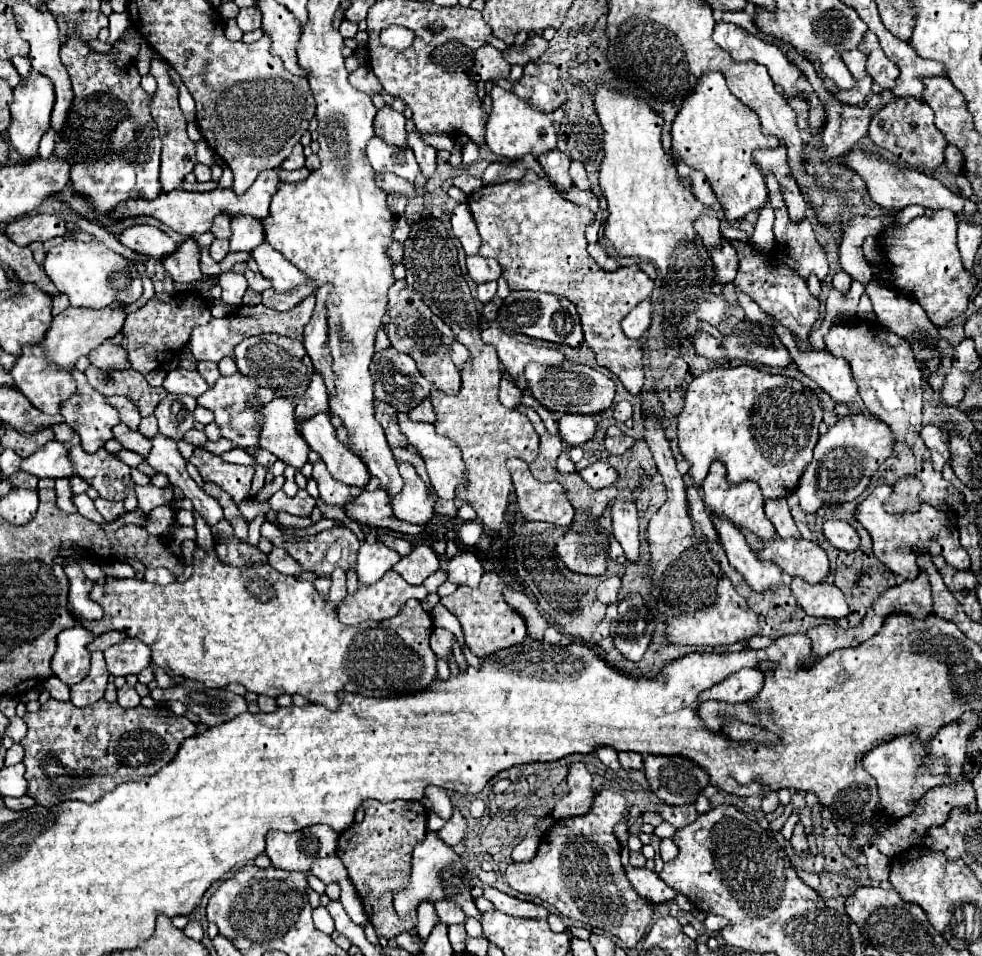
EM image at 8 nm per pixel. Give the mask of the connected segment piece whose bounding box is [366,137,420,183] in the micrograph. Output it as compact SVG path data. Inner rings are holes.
M372 137L366 147L368 161L378 173L396 173L398 177L414 183L420 169L410 147L394 147L384 143L380 137Z

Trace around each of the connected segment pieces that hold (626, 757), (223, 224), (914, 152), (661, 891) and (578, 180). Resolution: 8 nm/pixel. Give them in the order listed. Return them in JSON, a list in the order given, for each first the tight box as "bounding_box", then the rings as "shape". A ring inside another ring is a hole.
[{"bounding_box":[618,753,642,769],"shape":[[[618,753],[622,769],[642,769],[642,755],[640,753]]]},{"bounding_box":[210,215,232,239],"shape":[[[218,215],[218,217],[214,219],[210,231],[212,231],[218,239],[230,239],[230,233],[232,233],[230,221],[232,221],[232,219],[230,219],[228,215]]]},{"bounding_box":[868,97,946,169],"shape":[[[892,97],[870,121],[868,137],[882,149],[888,149],[898,161],[910,167],[934,169],[944,163],[946,141],[944,135],[934,125],[934,113],[926,103],[916,101],[914,97]]]},{"bounding_box":[626,865,676,905],"shape":[[[628,865],[626,867],[626,875],[628,875],[628,881],[632,883],[632,887],[636,889],[636,893],[640,897],[646,897],[654,905],[672,901],[676,897],[676,891],[672,887],[668,887],[654,871],[650,871],[646,867],[636,869],[636,867]]]},{"bounding_box":[570,161,590,189],"shape":[[[572,161],[572,165],[570,165],[570,175],[572,175],[572,181],[574,181],[576,187],[580,187],[580,189],[588,189],[588,187],[590,187],[586,169],[584,169],[584,165],[582,165],[580,161]]]}]

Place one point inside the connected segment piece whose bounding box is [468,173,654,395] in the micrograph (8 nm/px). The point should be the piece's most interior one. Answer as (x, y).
(537, 237)

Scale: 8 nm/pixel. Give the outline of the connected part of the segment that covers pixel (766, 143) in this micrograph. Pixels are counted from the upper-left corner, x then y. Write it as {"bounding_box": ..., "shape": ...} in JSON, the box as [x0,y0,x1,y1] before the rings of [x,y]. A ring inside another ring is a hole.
{"bounding_box":[672,71,778,221],"shape":[[[718,71],[704,73],[682,103],[674,123],[672,123],[672,151],[686,165],[702,171],[710,177],[712,191],[724,207],[724,215],[728,221],[744,217],[748,211],[758,211],[764,207],[768,191],[764,185],[764,177],[760,169],[752,161],[754,149],[772,149],[778,141],[774,137],[766,137],[760,131],[760,121],[756,113],[742,105],[726,85],[726,79]]]}

